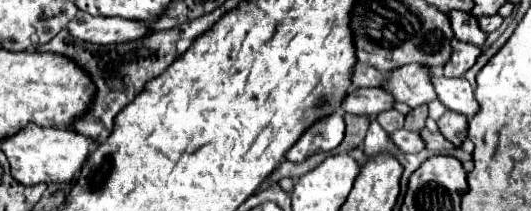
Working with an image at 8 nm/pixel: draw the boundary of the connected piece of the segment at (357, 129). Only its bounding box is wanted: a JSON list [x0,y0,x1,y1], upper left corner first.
[336,113,364,153]

